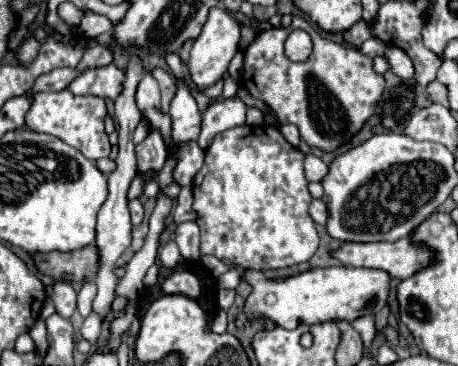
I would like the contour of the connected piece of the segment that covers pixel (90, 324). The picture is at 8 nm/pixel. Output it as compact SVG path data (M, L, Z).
M90 314L86 320L84 320L84 324L82 324L82 336L90 342L90 344L96 344L98 342L98 336L100 336L100 330L102 330L102 320L100 320L100 316L98 314Z

